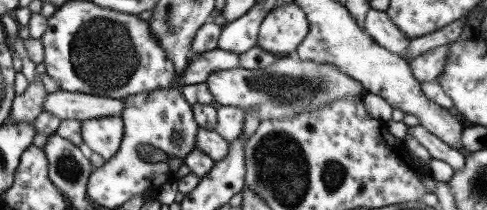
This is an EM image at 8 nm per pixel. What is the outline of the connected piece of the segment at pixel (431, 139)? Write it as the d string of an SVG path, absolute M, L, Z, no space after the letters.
M407 126L407 133L417 140L421 146L425 147L431 159L443 160L454 171L463 170L464 155L460 151L453 149L437 136L433 136L431 132L427 132L427 130L419 126Z

